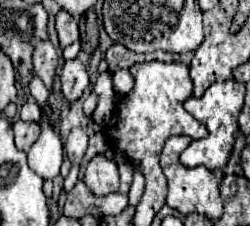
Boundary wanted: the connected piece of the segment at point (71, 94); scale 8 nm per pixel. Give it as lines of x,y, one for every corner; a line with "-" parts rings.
65,60
63,68
61,68
61,90
63,96
69,102
75,102
77,98
81,98
81,94
85,92
85,88
89,86
89,74
83,62
75,60

